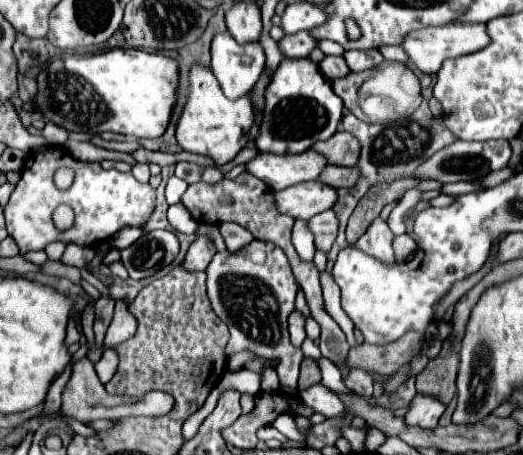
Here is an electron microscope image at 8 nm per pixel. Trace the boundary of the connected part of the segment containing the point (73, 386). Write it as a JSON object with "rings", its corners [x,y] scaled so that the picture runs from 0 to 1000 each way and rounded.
{"rings":[[[155,787],[155,791],[140,796],[136,831],[124,844],[120,866],[117,866],[117,901],[124,905],[124,914],[143,919],[151,927],[178,927],[185,919],[224,923],[224,919],[243,919],[243,914],[308,914],[308,910],[319,910],[327,892],[331,892],[331,875],[315,862],[285,862],[270,875],[205,866],[201,848],[189,840],[185,818],[182,818],[178,800],[170,796],[170,787]]]}

